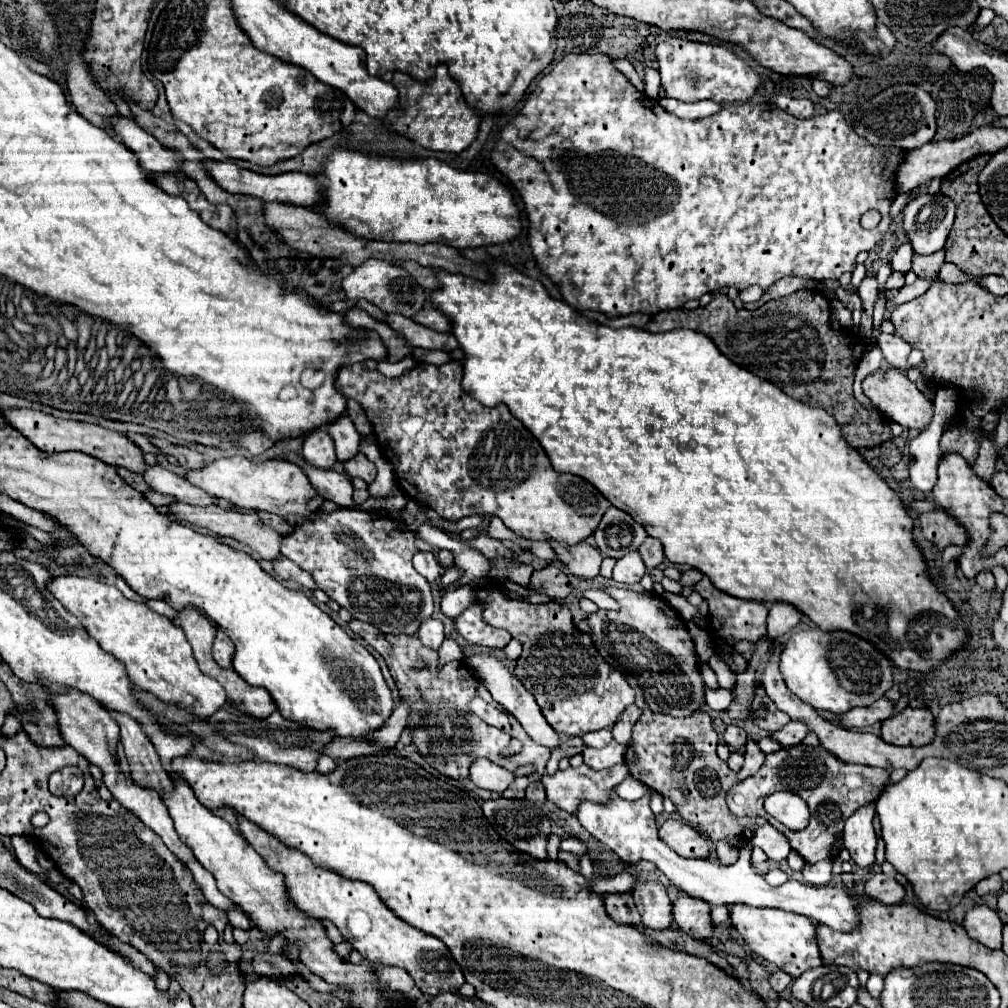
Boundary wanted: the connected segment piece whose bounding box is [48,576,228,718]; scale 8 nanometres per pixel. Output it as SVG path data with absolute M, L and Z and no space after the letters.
M56 576L48 584L48 590L66 606L66 610L78 616L104 652L112 654L126 666L126 674L136 688L152 692L162 702L172 702L200 718L212 716L228 702L224 688L198 670L184 632L174 626L170 618L152 612L140 602L124 598L116 586L90 576Z

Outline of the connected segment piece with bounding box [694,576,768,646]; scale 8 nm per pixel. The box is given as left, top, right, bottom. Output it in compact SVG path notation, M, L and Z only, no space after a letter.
M702 576L698 584L694 584L694 590L702 594L702 598L708 600L710 604L710 626L716 630L716 634L724 640L724 644L732 646L738 640L748 640L748 642L758 642L760 638L766 636L766 616L768 616L768 606L758 602L758 600L742 600L736 596L730 596L722 590L718 590L708 576Z

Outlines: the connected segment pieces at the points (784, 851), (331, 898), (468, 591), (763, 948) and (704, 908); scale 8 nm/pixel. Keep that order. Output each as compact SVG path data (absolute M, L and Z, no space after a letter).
M764 824L754 832L752 844L762 848L764 854L774 860L774 862L782 862L788 854L790 854L790 842L786 842L786 836L782 832L778 832L772 824Z
M238 816L240 832L250 842L250 846L266 860L266 864L274 872L284 874L286 892L292 902L312 918L332 920L340 934L370 962L374 964L390 964L404 968L416 982L416 986L430 996L438 996L442 992L458 992L464 984L464 974L456 960L450 956L450 950L444 942L432 934L424 934L416 928L410 928L402 922L384 902L378 900L374 888L366 882L348 880L334 872L322 870L312 864L312 860L298 850L288 850L278 838L266 834L262 828L252 824L250 820Z
M458 586L456 590L442 594L440 606L442 606L442 612L444 612L448 618L456 618L456 616L462 614L474 600L476 600L476 596L474 596L474 590L472 590L470 586Z
M742 904L728 906L728 912L730 912L732 926L746 940L746 944L758 956L776 964L780 970L788 972L790 976L798 978L806 970L818 968L822 964L820 952L816 946L816 930L806 916L774 910L774 908L756 908L756 906L742 906Z
M680 896L672 904L672 916L680 930L684 930L688 936L696 940L704 940L712 934L712 922L710 922L710 904L702 902L698 898Z

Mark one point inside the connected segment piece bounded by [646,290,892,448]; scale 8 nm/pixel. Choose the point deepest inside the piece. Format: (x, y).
(788, 341)

